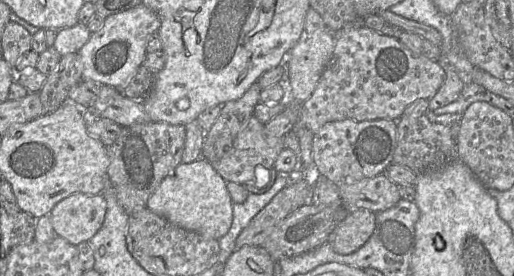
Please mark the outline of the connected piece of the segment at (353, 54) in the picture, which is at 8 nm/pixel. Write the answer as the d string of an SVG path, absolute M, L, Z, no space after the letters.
M366 26L349 27L338 33L334 53L325 67L311 97L300 106L299 125L313 134L326 123L351 119L355 121L391 119L398 121L405 108L418 99L430 100L445 78L445 71L438 61L416 54L397 38L380 34Z

